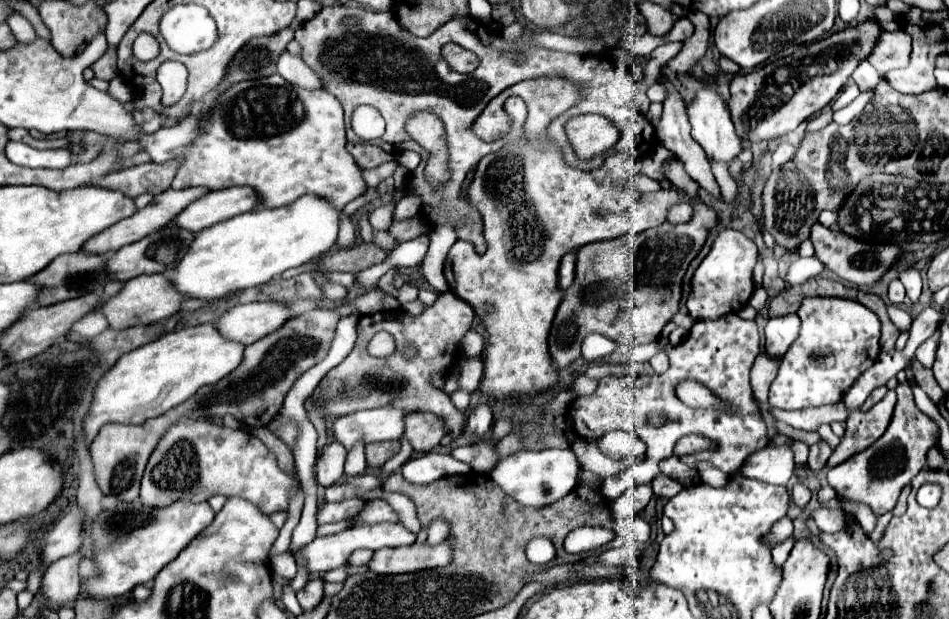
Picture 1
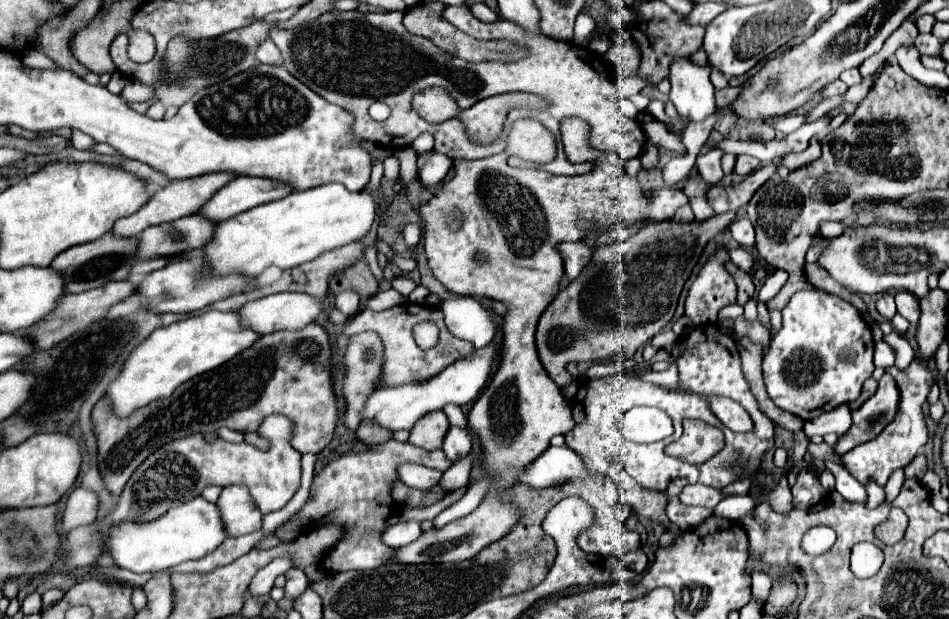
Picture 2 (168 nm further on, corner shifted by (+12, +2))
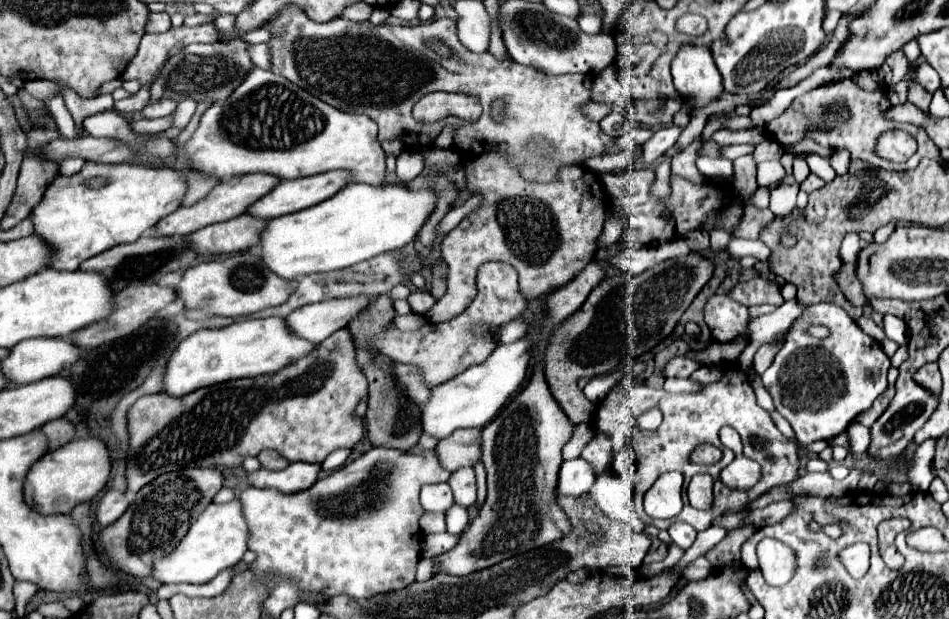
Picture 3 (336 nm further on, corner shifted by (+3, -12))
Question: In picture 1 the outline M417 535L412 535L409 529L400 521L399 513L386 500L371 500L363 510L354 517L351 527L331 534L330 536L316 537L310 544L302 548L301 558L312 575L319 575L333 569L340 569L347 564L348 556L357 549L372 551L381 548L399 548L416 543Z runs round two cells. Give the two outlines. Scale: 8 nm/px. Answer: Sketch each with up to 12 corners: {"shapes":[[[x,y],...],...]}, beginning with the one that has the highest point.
{"shapes":[[[371,500],[354,525],[400,521],[386,500]],[[401,521],[352,525],[302,548],[312,575],[347,564],[357,549],[416,543]]]}

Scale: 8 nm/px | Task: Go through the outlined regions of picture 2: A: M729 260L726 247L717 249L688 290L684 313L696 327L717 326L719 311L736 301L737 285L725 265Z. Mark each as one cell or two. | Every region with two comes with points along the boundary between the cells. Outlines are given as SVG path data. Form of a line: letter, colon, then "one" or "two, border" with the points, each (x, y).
A: one

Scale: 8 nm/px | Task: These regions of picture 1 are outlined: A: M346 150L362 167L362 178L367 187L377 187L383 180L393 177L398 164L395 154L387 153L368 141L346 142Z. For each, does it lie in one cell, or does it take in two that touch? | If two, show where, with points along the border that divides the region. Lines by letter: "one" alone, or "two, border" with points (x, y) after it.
A: two, border (394, 159), (378, 165), (363, 168)

